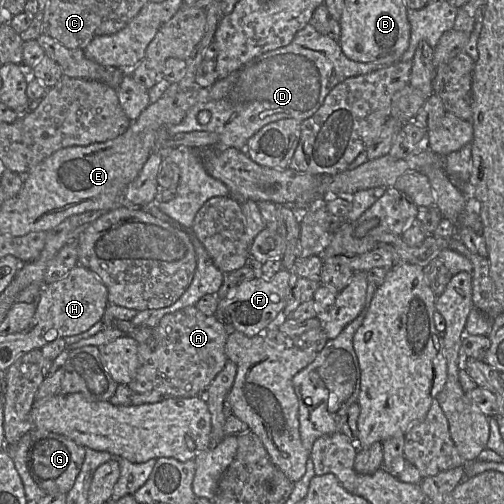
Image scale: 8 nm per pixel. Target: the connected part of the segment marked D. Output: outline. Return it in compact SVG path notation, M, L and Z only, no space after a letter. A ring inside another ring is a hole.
M308 23L287 46L255 57L226 78L205 87L209 90L209 99L193 105L184 119L168 130L173 135L213 132L219 136L215 148L233 147L245 151L249 138L265 125L288 118L302 122L317 112L331 89L340 82L387 66L347 58L337 42ZM203 111L211 114L206 124L198 120L198 114Z

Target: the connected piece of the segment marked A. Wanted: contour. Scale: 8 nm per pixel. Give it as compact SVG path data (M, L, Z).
M187 306L166 314L158 325L153 327L149 339L138 345L139 366L134 378L127 385L136 393L159 392L165 398L189 398L204 393L228 362L225 344L230 332L233 331L229 331L215 315L206 316L195 306Z

